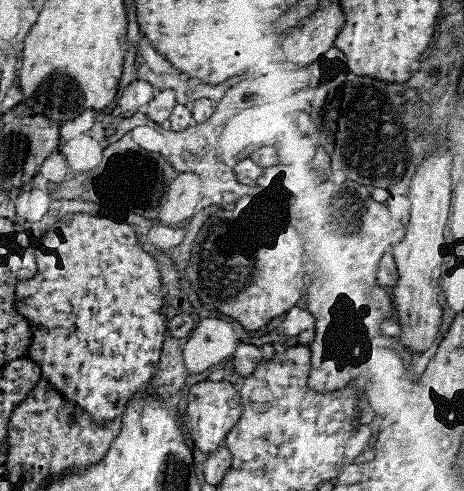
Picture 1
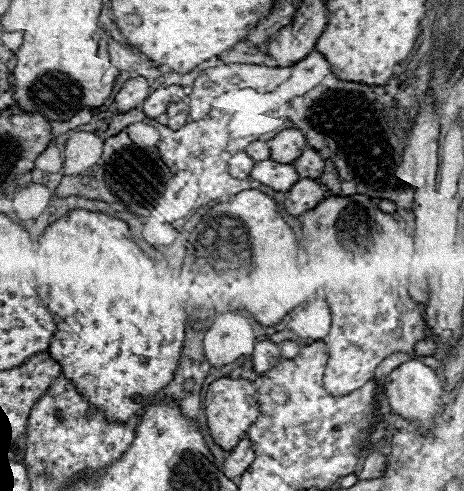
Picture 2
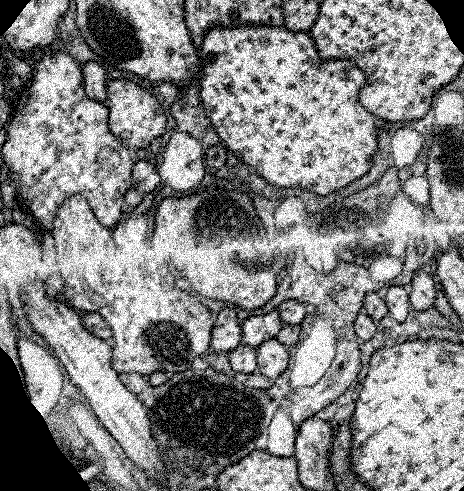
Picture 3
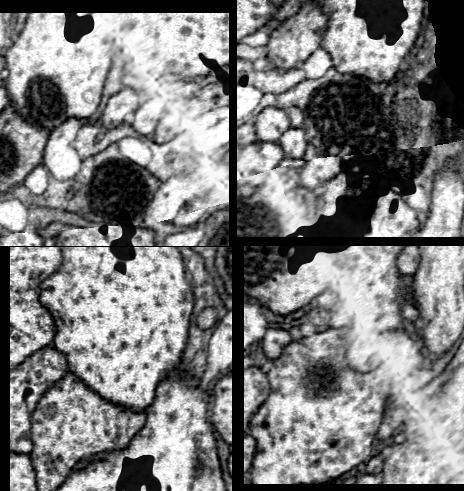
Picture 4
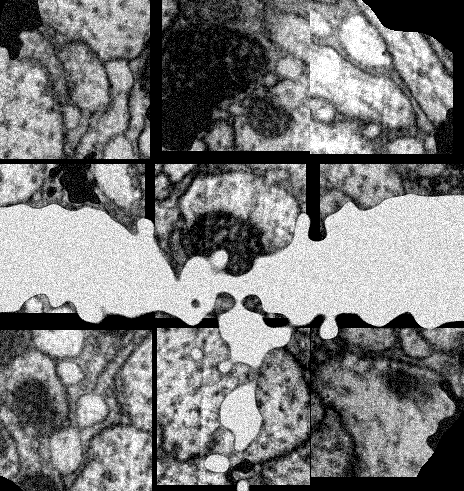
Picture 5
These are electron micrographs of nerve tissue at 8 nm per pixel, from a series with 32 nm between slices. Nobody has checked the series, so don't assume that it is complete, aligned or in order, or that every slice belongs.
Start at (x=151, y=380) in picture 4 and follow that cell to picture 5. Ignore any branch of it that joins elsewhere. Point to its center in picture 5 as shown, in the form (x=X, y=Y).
(x=219, y=388)

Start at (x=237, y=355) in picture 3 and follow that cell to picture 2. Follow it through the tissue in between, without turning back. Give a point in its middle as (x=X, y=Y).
(x=311, y=165)

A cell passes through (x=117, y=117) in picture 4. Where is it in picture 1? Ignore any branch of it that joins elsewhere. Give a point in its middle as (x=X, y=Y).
(x=136, y=95)

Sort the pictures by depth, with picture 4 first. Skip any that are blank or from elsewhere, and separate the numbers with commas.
4, 5, 1, 3, 2

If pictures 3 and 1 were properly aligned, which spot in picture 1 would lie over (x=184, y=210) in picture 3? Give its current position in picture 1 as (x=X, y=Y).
(x=240, y=309)

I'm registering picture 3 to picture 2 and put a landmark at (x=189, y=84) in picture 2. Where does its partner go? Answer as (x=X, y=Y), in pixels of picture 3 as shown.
(x=362, y=346)

